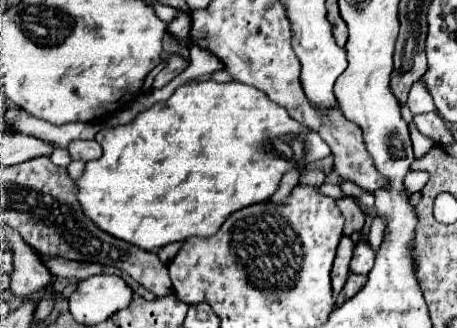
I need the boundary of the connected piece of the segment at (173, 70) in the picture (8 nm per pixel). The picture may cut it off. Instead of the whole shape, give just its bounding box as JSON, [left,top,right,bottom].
[153,54,189,88]

